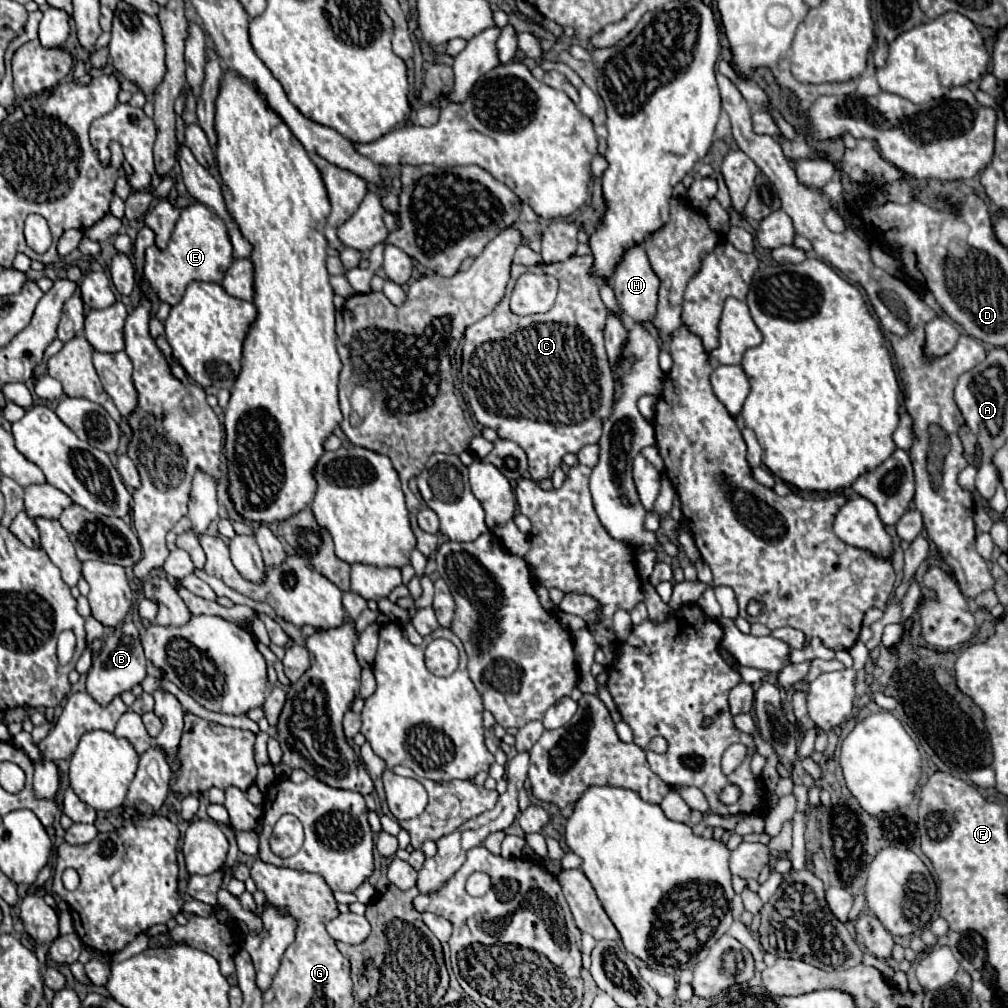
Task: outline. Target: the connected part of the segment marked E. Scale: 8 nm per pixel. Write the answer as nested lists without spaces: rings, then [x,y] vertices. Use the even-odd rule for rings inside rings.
[[[195,202],[189,208],[181,210],[181,216],[175,224],[167,250],[161,252],[157,246],[147,248],[145,276],[153,286],[155,296],[161,302],[177,304],[183,298],[189,282],[193,280],[221,282],[231,262],[233,262],[233,246],[223,220],[205,204]]]

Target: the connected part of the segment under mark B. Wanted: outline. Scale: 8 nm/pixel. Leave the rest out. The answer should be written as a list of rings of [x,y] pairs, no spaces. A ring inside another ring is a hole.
[[[127,620],[121,626],[113,630],[113,636],[109,636],[101,648],[101,652],[93,658],[93,666],[87,674],[87,692],[97,700],[97,702],[111,702],[115,696],[119,696],[123,690],[131,690],[133,686],[141,684],[143,678],[147,676],[147,658],[143,654],[141,638],[139,638],[139,628]]]

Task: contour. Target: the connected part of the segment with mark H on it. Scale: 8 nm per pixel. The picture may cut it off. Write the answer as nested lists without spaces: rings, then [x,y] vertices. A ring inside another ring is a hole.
[[[633,246],[613,274],[613,286],[621,310],[637,324],[651,322],[657,306],[659,278],[651,270],[645,250]]]

